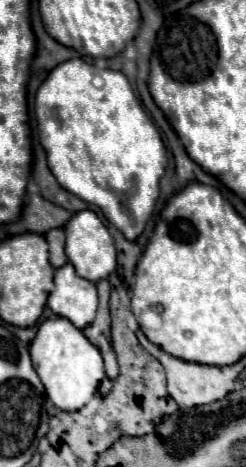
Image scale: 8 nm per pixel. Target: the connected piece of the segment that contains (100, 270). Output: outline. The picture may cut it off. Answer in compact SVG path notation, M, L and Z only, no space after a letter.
M90 209L76 213L64 227L66 233L66 255L68 261L76 267L76 271L80 271L80 275L84 275L84 279L98 283L102 279L106 279L114 269L116 269L116 247L114 241L108 233L108 229L102 225L102 221L98 219L98 215Z

